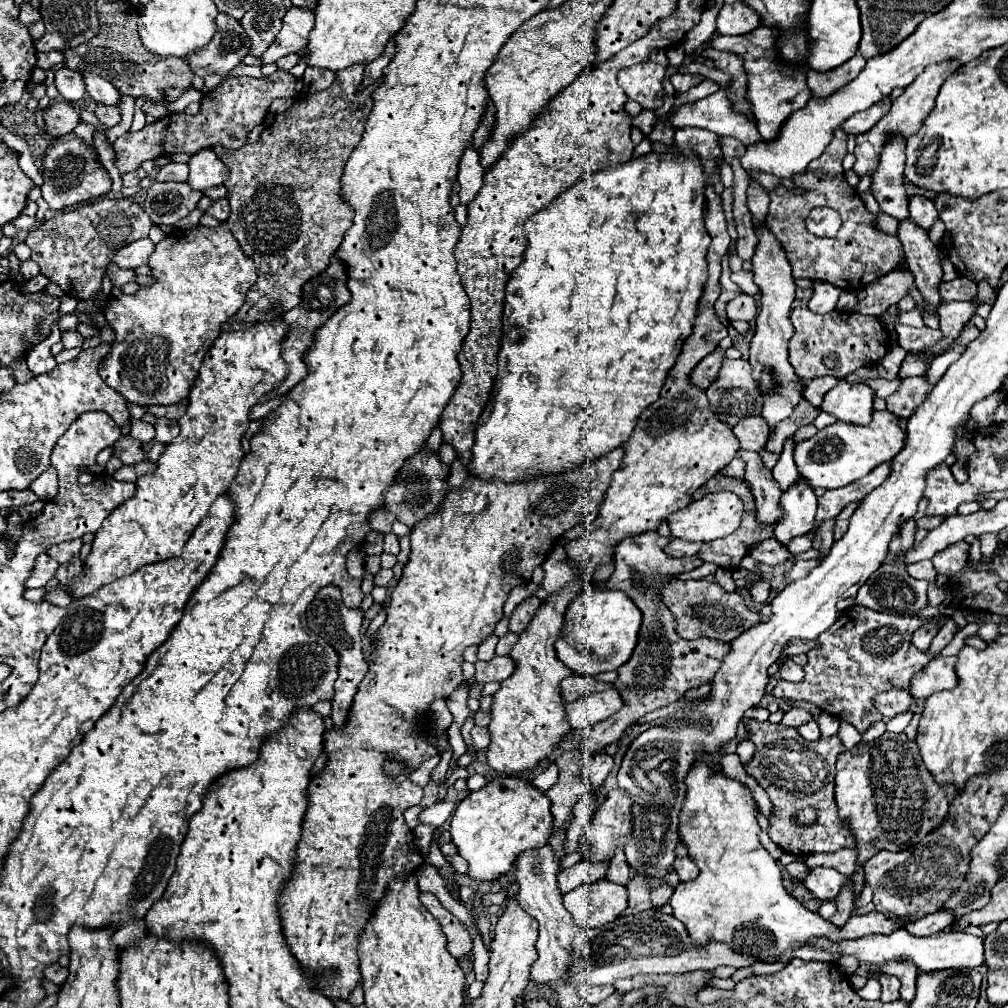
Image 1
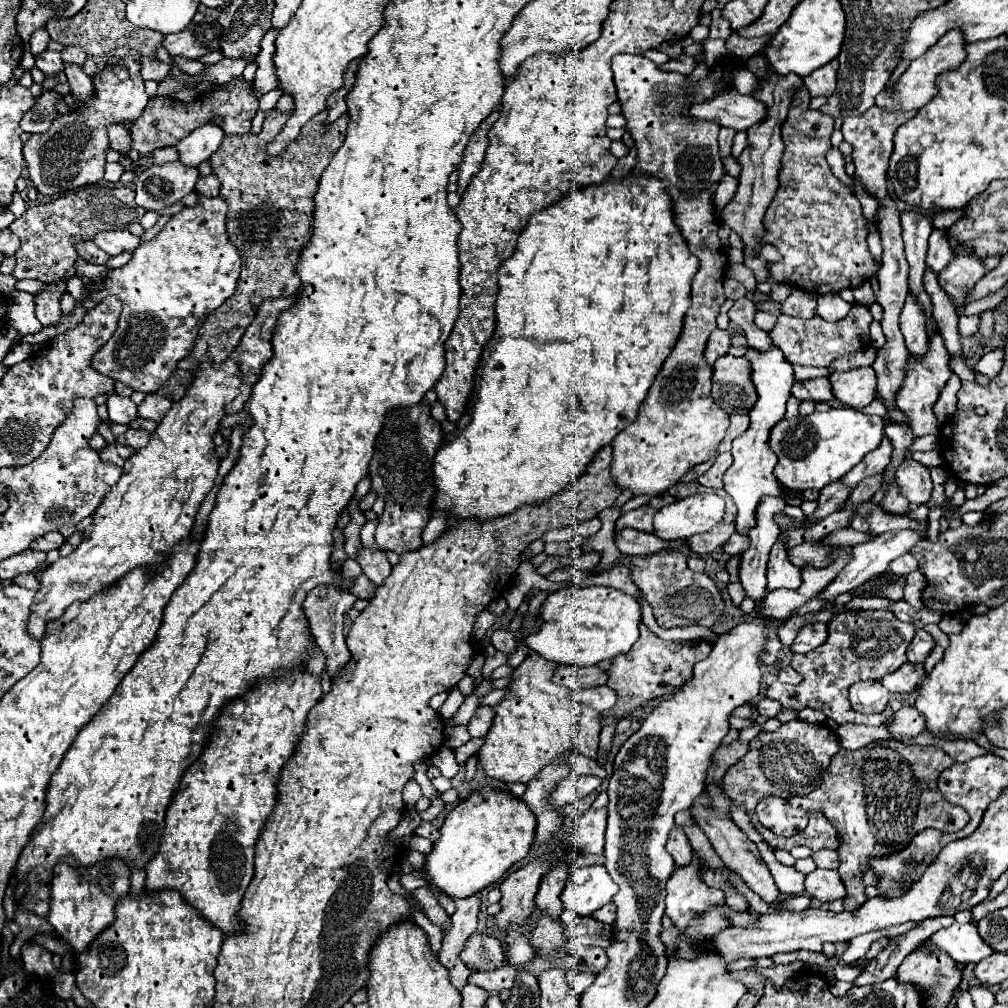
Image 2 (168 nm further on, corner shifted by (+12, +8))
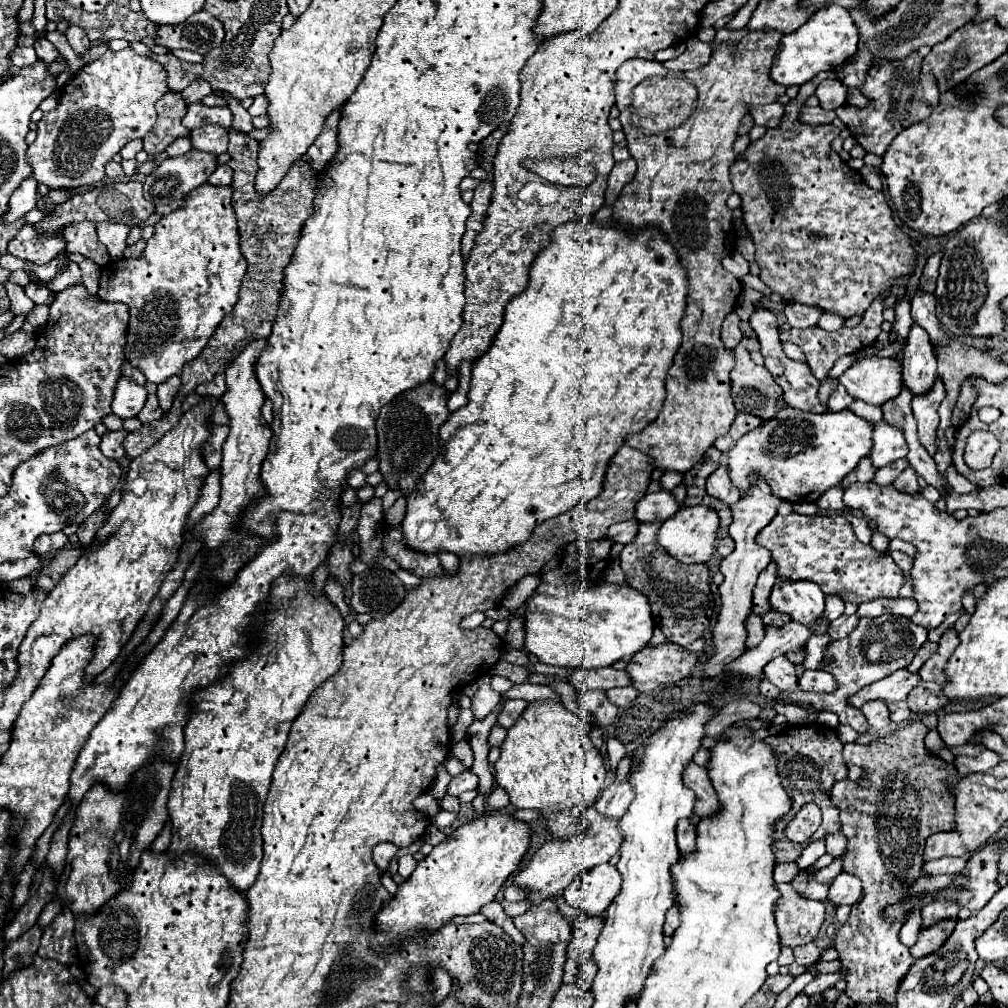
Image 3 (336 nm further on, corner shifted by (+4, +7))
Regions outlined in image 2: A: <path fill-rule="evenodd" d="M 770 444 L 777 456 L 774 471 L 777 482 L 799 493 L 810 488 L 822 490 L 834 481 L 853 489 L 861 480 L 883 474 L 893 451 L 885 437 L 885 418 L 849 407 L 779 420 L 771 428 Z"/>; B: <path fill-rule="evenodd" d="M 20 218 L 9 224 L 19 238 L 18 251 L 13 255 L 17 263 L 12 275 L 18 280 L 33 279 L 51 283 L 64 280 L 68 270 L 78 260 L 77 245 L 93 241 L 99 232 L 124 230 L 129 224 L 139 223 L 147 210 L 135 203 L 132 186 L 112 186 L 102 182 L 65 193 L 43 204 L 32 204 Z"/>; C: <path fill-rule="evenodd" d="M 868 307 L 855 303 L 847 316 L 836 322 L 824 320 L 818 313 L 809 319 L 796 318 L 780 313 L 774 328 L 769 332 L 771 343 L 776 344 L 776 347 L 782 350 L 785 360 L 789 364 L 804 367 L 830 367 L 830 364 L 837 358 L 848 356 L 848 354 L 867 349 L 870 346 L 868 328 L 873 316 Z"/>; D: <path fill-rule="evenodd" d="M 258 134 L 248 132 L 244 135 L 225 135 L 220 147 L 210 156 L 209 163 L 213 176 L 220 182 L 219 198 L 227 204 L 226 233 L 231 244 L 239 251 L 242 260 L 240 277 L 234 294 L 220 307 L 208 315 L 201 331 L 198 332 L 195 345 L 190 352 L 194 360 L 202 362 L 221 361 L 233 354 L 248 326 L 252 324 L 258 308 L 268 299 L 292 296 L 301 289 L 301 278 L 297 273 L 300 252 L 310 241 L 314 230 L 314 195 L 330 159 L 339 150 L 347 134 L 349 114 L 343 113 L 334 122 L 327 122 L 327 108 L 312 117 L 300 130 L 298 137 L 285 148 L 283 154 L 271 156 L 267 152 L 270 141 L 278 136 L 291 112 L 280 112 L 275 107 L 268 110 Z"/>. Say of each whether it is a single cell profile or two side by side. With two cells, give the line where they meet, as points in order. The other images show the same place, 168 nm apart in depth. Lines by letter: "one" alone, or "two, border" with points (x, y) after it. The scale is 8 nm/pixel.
A: two, border (884, 436), (879, 445), (852, 467), (841, 480)
B: one
C: one
D: one

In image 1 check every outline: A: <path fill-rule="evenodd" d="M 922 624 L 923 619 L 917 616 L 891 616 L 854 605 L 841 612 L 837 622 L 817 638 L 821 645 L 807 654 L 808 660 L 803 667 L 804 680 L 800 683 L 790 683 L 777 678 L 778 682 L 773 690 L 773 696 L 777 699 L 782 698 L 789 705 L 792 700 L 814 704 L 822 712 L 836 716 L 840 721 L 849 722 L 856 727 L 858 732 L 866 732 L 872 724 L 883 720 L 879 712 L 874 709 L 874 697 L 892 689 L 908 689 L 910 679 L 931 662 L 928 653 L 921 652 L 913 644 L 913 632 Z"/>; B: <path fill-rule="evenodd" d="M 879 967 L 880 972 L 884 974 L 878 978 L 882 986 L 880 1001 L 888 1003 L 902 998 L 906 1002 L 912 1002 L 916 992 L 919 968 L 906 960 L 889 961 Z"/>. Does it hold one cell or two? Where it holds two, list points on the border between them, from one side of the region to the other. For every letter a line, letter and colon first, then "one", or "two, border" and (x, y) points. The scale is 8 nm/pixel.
A: one
B: two, border (884, 975), (894, 975), (899, 980), (900, 986), (898, 990), (900, 997)

